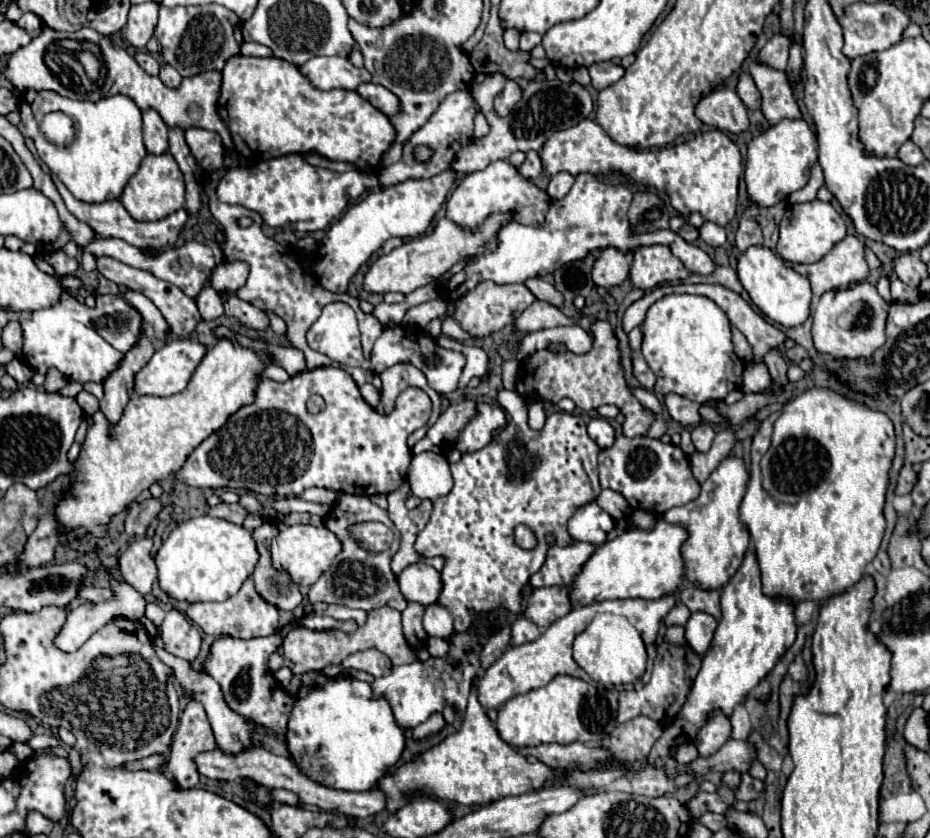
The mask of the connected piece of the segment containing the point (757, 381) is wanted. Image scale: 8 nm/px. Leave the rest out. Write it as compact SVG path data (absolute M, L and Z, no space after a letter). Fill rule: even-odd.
M747 363L743 375L745 375L745 381L743 381L745 393L759 393L771 387L771 375L767 373L765 363Z

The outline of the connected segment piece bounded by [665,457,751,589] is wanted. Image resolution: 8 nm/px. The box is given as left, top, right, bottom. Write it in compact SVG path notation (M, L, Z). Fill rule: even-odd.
M727 457L701 485L701 493L687 505L673 507L665 513L665 521L685 525L689 539L683 545L687 581L699 583L703 589L721 589L739 569L743 555L749 547L749 531L739 517L739 503L747 491L749 471L741 457ZM711 481L717 481L711 489Z

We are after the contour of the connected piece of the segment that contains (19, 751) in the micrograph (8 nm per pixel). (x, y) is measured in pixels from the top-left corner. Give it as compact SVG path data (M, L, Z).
M13 743L13 745L9 747L9 751L13 751L21 763L35 755L35 751L33 751L29 745L25 745L25 743Z

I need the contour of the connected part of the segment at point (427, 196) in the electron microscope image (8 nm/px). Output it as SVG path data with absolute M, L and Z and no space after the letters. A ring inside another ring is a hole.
M447 169L431 179L407 179L391 187L383 187L379 193L371 193L365 199L357 201L347 209L339 223L331 225L323 241L319 243L317 253L311 259L311 267L319 283L333 293L347 293L347 285L357 269L367 263L367 259L391 237L417 237L427 231L435 213L447 199L449 189L453 187L457 173Z

